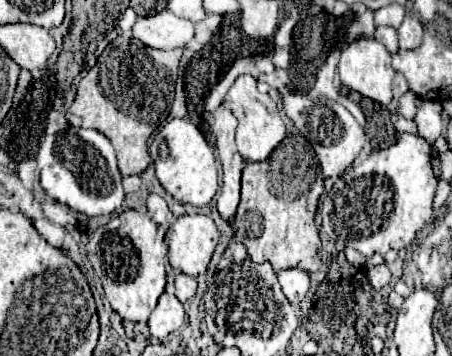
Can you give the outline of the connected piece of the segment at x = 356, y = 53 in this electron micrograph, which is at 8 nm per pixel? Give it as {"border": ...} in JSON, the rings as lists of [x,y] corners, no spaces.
{"border":[[[360,38],[352,42],[346,50],[342,50],[342,58],[338,62],[338,76],[344,86],[350,90],[360,92],[362,96],[368,96],[382,106],[386,106],[392,100],[392,78],[394,78],[394,68],[390,66],[390,52],[376,42],[374,38]]]}

